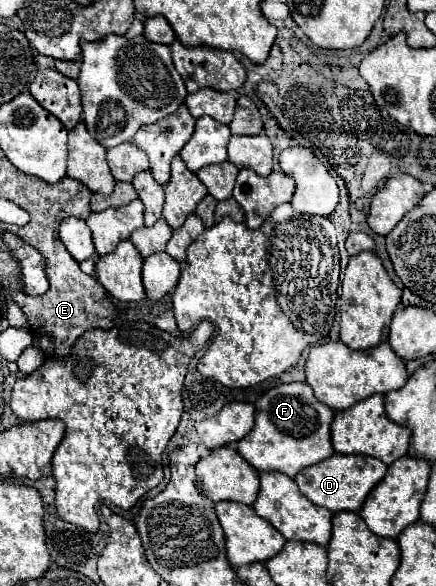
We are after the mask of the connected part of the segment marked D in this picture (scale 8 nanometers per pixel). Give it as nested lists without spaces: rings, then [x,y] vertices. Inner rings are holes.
[[[334,454],[332,458],[328,458],[324,462],[308,466],[304,472],[296,474],[294,480],[296,480],[300,492],[316,506],[328,508],[330,512],[342,512],[342,510],[360,512],[368,492],[376,486],[376,482],[380,482],[384,478],[386,472],[388,472],[388,466],[384,462],[380,462],[378,458]]]

